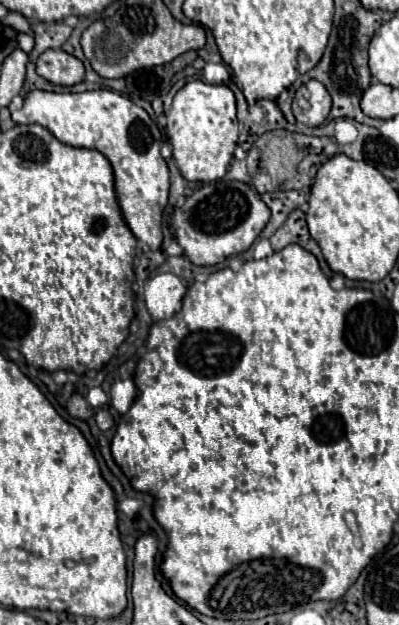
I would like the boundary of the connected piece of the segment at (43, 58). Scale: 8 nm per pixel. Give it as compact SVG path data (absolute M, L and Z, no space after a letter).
M45 50L37 60L37 74L59 86L75 86L83 82L83 62L63 50Z

